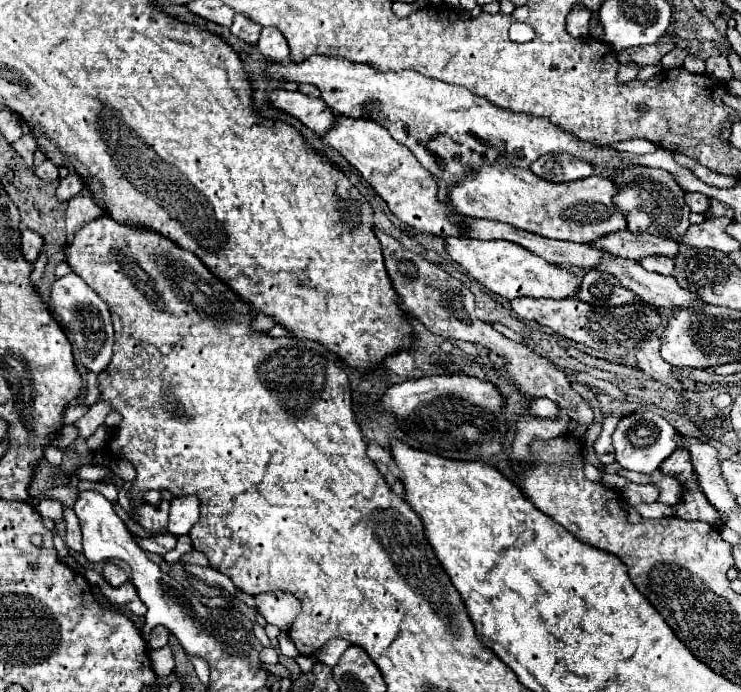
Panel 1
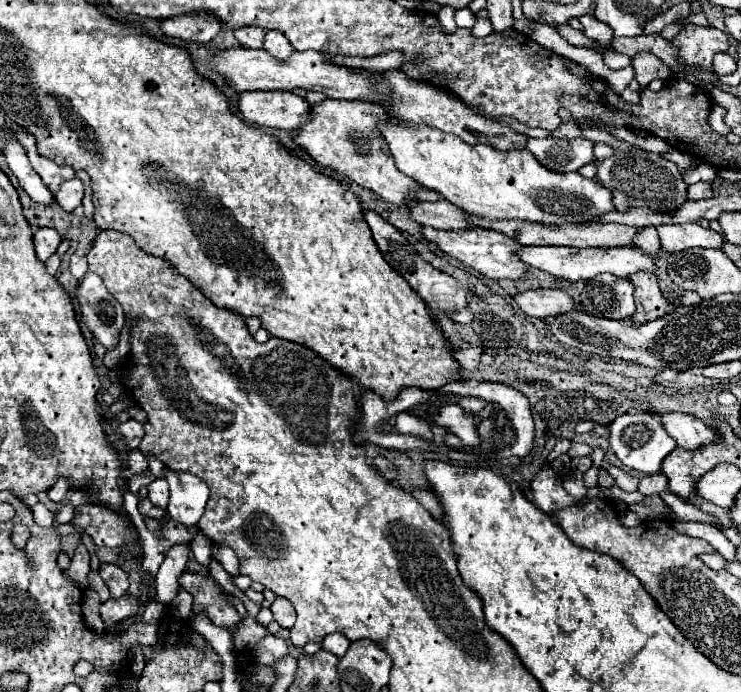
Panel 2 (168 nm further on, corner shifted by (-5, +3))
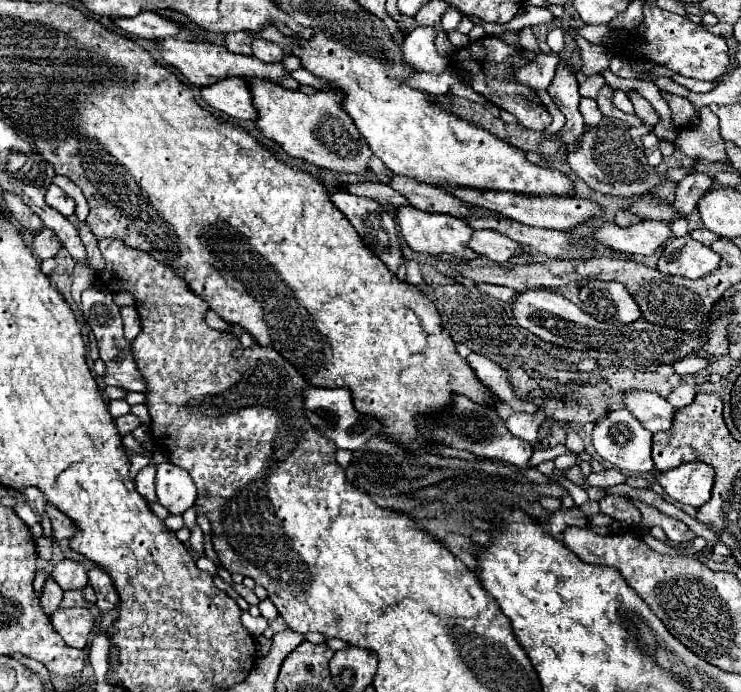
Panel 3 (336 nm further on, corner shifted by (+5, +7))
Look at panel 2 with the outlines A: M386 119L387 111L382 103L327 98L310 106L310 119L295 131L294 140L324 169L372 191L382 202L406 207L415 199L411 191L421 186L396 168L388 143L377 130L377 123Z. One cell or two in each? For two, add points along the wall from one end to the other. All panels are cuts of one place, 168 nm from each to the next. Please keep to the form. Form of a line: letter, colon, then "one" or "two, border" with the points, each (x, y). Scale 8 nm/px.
A: one

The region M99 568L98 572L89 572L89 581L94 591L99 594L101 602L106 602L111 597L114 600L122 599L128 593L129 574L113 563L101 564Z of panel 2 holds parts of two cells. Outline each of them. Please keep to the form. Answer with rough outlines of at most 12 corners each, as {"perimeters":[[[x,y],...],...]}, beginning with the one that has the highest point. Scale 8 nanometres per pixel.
{"perimeters":[[[113,563],[96,572],[114,600],[128,593],[128,575]],[[89,572],[89,581],[102,603],[111,598],[108,587],[96,572]]]}

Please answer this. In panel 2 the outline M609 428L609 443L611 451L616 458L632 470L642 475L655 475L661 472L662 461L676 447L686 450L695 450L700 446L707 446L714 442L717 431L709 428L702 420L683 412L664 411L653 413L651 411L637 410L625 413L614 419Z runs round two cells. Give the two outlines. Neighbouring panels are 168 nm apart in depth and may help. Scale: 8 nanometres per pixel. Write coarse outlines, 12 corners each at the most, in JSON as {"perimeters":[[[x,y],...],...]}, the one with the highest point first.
{"perimeters":[[[637,410],[614,419],[616,458],[642,475],[661,472],[677,447],[659,413]],[[683,412],[659,413],[677,445],[695,450],[714,442],[717,431]]]}

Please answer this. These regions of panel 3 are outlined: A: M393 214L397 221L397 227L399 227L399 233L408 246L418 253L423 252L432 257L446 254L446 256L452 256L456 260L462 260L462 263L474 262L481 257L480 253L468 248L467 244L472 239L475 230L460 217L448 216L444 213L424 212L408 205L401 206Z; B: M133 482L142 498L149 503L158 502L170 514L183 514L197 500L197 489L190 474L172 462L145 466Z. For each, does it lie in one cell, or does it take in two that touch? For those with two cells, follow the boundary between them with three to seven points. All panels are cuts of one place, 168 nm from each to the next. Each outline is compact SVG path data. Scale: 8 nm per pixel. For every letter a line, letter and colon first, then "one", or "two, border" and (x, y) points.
A: one
B: two, border (156, 466), (154, 488), (158, 501)

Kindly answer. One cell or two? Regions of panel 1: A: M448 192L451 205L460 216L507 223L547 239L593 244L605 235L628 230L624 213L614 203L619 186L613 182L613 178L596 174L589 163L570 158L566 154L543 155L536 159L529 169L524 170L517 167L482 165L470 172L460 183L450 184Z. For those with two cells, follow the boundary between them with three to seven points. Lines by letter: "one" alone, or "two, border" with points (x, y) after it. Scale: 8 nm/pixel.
A: two, border (529, 168), (536, 176), (551, 182), (563, 183), (586, 178), (595, 173)

